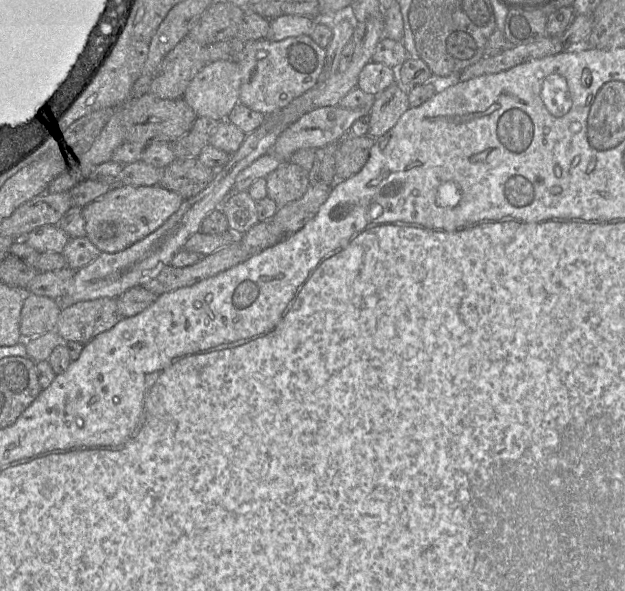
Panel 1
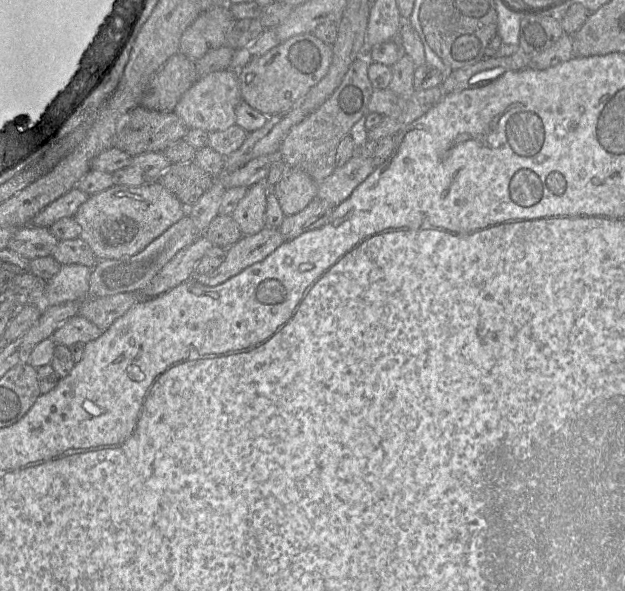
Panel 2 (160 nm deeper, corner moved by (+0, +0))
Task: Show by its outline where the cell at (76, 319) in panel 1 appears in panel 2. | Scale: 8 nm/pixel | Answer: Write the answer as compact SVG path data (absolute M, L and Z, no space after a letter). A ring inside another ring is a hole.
M75 315L62 324L53 334L56 344L72 346L76 343L89 343L102 335L103 331L86 318Z

